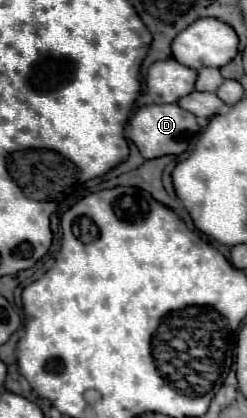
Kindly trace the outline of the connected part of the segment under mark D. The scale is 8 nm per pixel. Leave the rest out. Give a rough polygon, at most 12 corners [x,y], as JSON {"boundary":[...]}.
{"boundary":[[179,104],[141,106],[127,138],[145,160],[179,156],[199,136]]}

